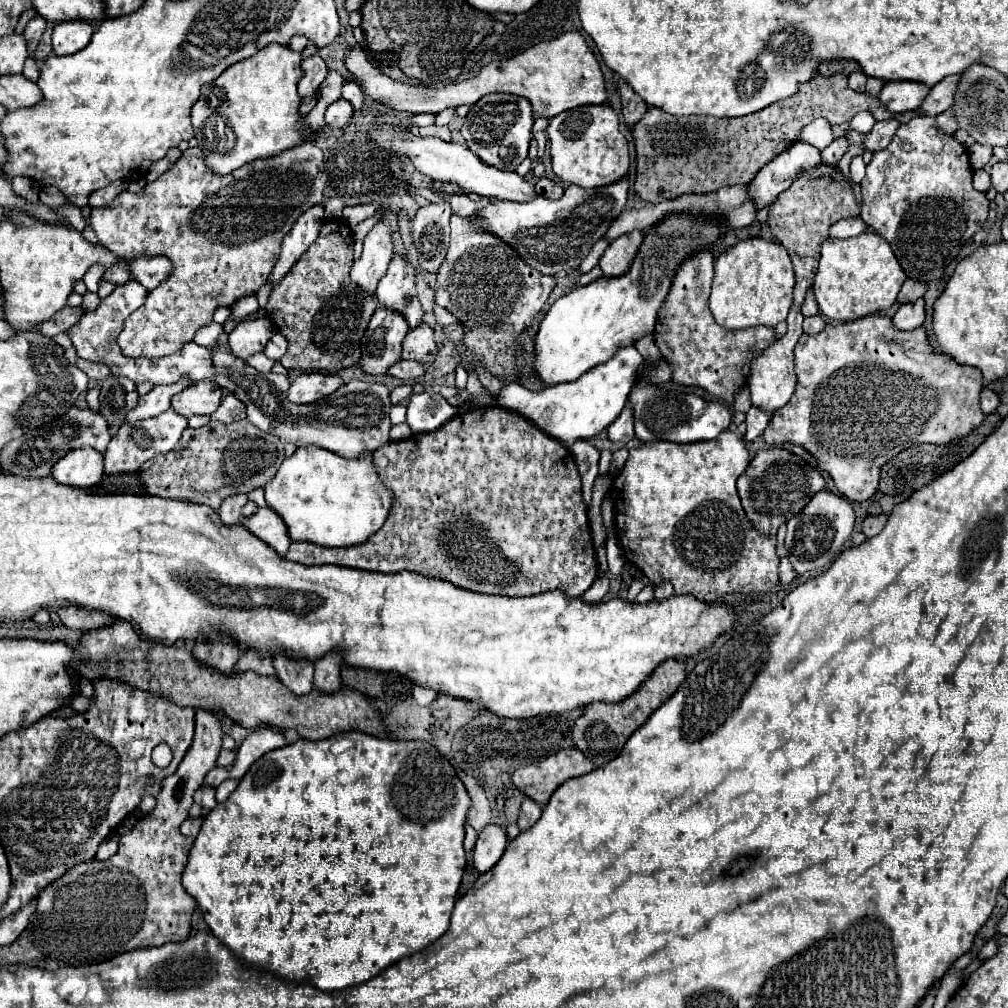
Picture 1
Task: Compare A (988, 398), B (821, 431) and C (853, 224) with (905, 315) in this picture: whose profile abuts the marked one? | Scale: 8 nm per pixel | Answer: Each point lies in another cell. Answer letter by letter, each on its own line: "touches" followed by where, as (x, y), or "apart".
A: apart
B: touches (902, 329)
C: apart

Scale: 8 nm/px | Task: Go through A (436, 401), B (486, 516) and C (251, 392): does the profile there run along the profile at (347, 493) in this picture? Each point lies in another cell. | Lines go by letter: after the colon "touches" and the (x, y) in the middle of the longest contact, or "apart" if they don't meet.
A: apart
B: touches (370, 535)
C: touches (334, 452)

